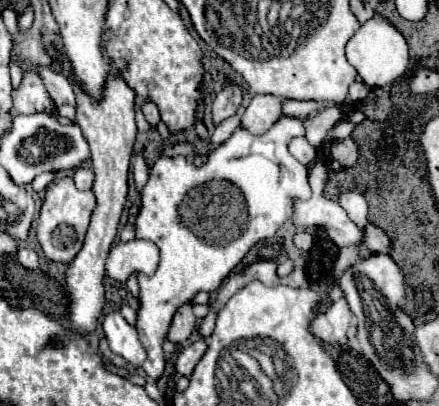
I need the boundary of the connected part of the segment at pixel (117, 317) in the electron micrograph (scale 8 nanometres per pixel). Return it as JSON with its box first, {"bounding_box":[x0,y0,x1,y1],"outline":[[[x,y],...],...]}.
{"bounding_box":[104,313,146,367],"outline":[[[110,313],[104,317],[104,333],[110,343],[112,353],[124,357],[132,367],[140,367],[146,361],[144,347],[138,339],[136,327],[128,325],[120,313]]]}

